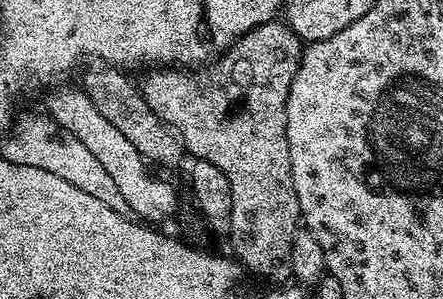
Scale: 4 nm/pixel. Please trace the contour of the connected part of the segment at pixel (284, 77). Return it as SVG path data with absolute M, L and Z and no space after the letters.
M272 20L243 34L214 60L194 68L151 68L141 81L145 104L170 126L192 159L200 158L221 168L233 192L230 253L244 271L271 278L288 265L293 236L301 228L299 197L293 188L287 139L287 97L305 49L304 43L283 20Z

